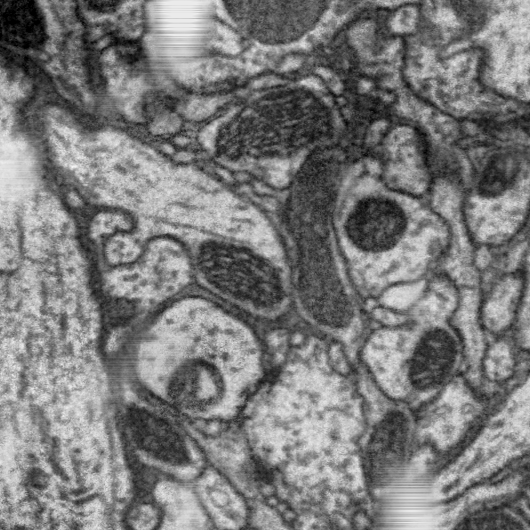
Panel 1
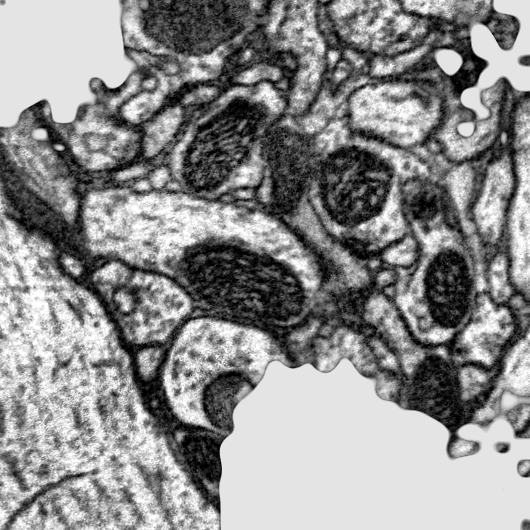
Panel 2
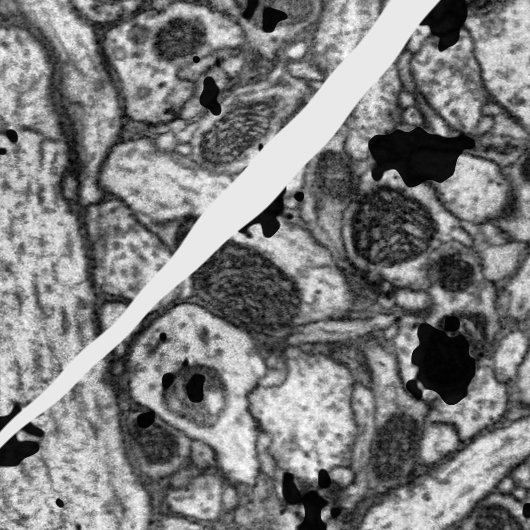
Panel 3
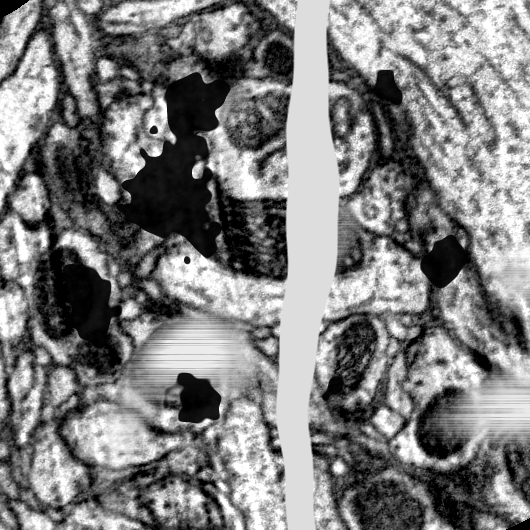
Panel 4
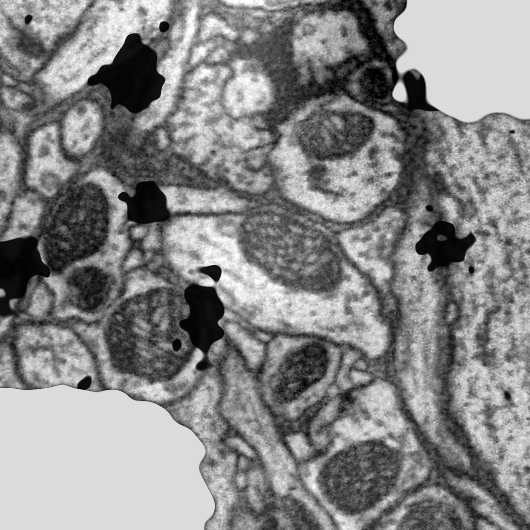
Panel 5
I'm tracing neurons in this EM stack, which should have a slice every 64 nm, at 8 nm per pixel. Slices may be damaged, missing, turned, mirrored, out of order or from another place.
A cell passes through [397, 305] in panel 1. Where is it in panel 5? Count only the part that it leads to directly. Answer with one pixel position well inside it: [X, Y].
[133, 259]

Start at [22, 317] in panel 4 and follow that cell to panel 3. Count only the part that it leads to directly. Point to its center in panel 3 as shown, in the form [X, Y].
[509, 354]

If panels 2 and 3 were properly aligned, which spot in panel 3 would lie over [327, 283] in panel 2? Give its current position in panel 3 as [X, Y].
[325, 308]

